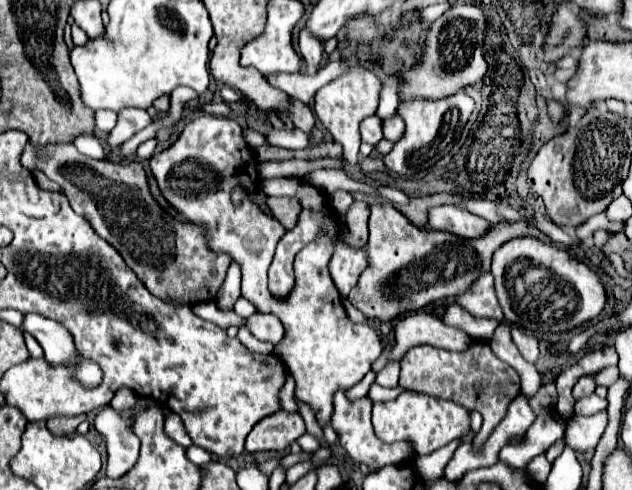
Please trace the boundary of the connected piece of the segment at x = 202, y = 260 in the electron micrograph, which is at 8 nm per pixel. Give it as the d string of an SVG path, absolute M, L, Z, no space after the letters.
M32 142L24 146L20 162L30 172L40 170L50 180L58 182L66 190L72 210L86 218L94 232L124 256L128 266L152 294L176 304L196 304L216 298L216 292L226 278L230 256L208 250L200 226L180 222L156 204L140 162L112 164L80 154L74 144L34 146Z

